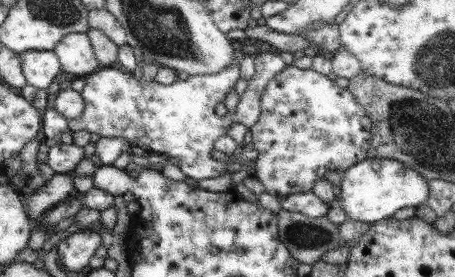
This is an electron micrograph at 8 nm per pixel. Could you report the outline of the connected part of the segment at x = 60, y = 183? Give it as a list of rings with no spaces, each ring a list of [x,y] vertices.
[[[54,174],[41,188],[38,188],[32,195],[26,196],[28,218],[34,222],[39,216],[44,215],[70,197],[70,192],[73,189],[70,176]]]

